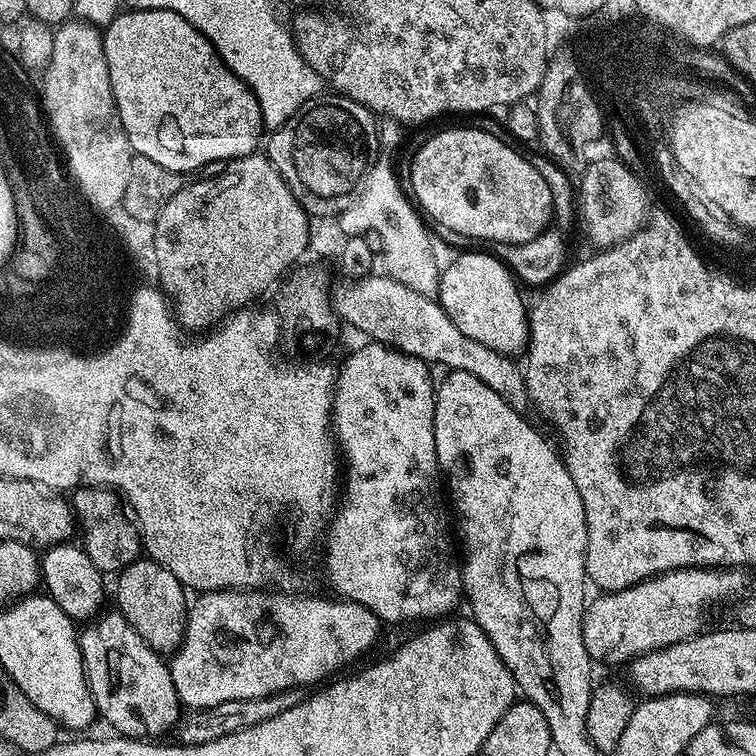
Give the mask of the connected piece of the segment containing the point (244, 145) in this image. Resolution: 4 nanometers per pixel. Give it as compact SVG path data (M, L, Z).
M134 8L131 10L122 10L110 21L103 29L104 53L106 54L106 66L110 70L110 86L114 94L114 102L118 106L118 114L122 118L122 126L126 130L126 138L130 142L133 153L138 156L150 158L150 162L158 162L166 170L174 170L181 174L199 173L202 166L210 162L219 160L231 162L241 160L244 156L251 156L261 147L262 137L266 129L262 122L262 110L258 106L258 98L253 94L248 85L242 83L239 78L229 70L222 62L222 58L214 50L212 43L208 41L201 32L182 14L174 14L174 10L154 10L153 8Z

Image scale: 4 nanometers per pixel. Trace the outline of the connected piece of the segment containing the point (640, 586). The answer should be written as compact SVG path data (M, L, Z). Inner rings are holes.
M676 568L672 572L662 572L659 576L654 576L650 580L643 580L634 586L630 586L621 592L605 592L597 595L597 600L587 605L584 613L584 641L586 642L586 650L590 654L590 658L597 664L621 664L627 665L629 662L637 660L642 654L653 652L659 648L666 646L674 646L674 642L682 642L689 640L692 636L701 635L702 629L705 627L704 619L708 616L708 611L715 606L716 603L724 604L727 600L732 600L735 596L743 597L744 592L744 576L745 573L739 568Z

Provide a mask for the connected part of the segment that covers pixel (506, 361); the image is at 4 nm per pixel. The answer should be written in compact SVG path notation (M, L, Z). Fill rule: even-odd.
M371 274L360 280L341 282L334 288L334 311L341 321L353 324L369 341L387 344L405 356L416 356L429 366L441 364L444 370L465 371L480 378L486 386L500 394L514 408L527 413L530 408L524 373L513 357L490 350L474 338L466 338L432 296L423 296L419 288L411 288L393 280L391 275Z

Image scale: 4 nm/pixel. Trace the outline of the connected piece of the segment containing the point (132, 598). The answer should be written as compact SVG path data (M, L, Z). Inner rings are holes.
M147 558L135 560L124 571L119 573L116 584L115 607L138 630L138 634L155 652L172 654L179 649L183 638L184 628L188 624L189 597L184 585L158 562Z

